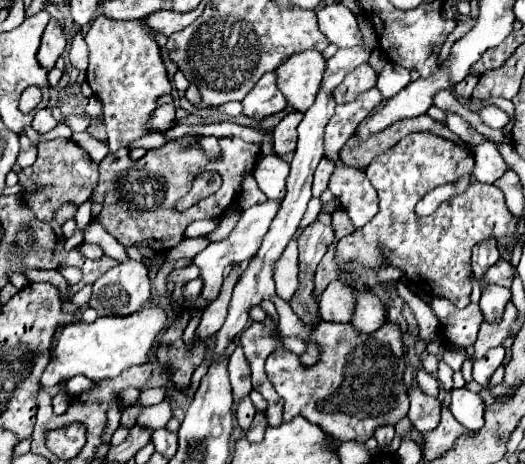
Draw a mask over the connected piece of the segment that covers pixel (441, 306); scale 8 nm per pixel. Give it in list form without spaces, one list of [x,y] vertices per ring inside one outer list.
[[[433,298],[431,308],[441,322],[443,338],[447,340],[447,344],[457,348],[467,348],[469,344],[475,342],[479,326],[484,321],[477,304],[476,306],[470,304],[459,310],[447,298]]]

